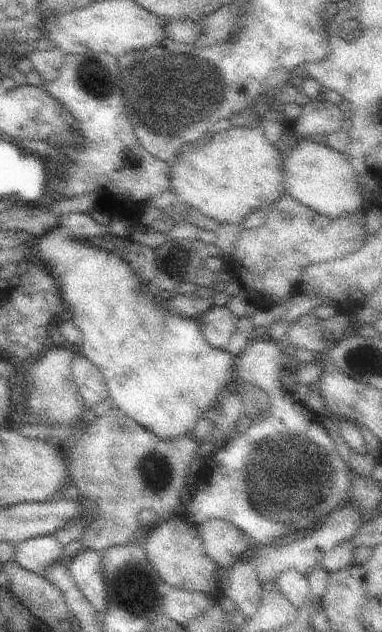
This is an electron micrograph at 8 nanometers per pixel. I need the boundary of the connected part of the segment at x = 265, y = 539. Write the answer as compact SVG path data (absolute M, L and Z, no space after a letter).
M252 341L236 359L236 381L238 385L254 385L260 387L268 395L266 415L252 423L246 433L236 433L230 443L222 447L222 451L214 453L200 461L198 475L192 479L192 501L188 503L190 521L194 525L202 525L212 519L220 519L232 523L236 529L244 531L252 537L258 545L270 545L280 539L288 539L300 533L314 531L318 525L324 523L326 517L340 505L350 499L352 487L352 469L340 459L334 449L332 439L328 437L326 429L322 427L320 419L306 409L282 383L280 371L288 365L286 347L278 345L276 341Z

